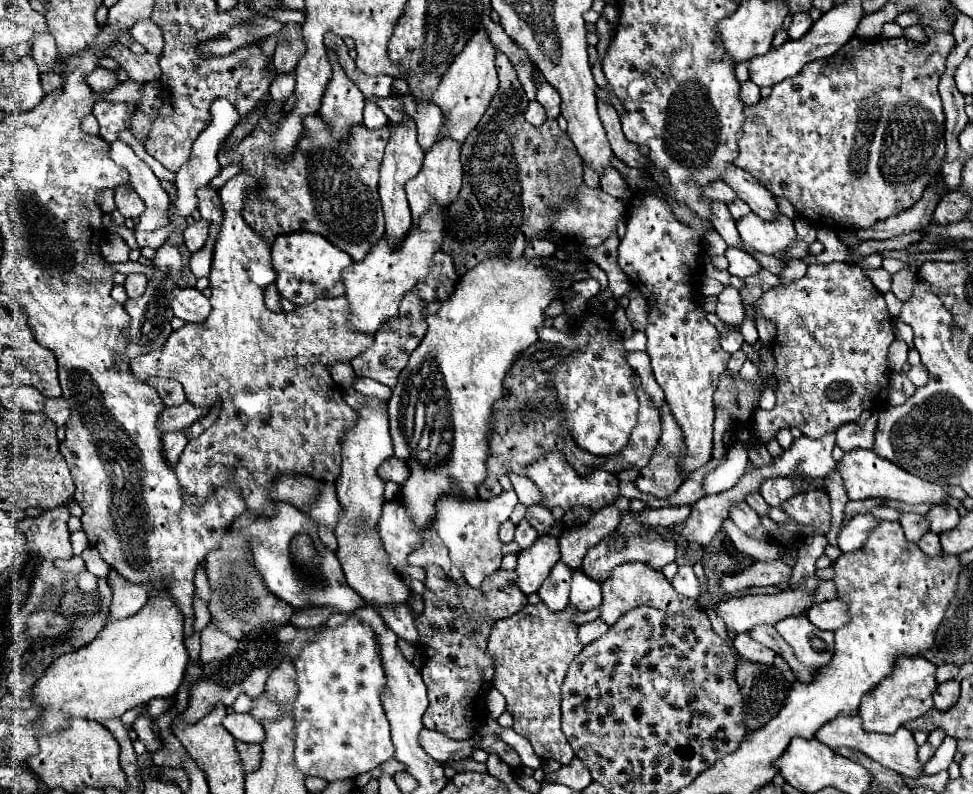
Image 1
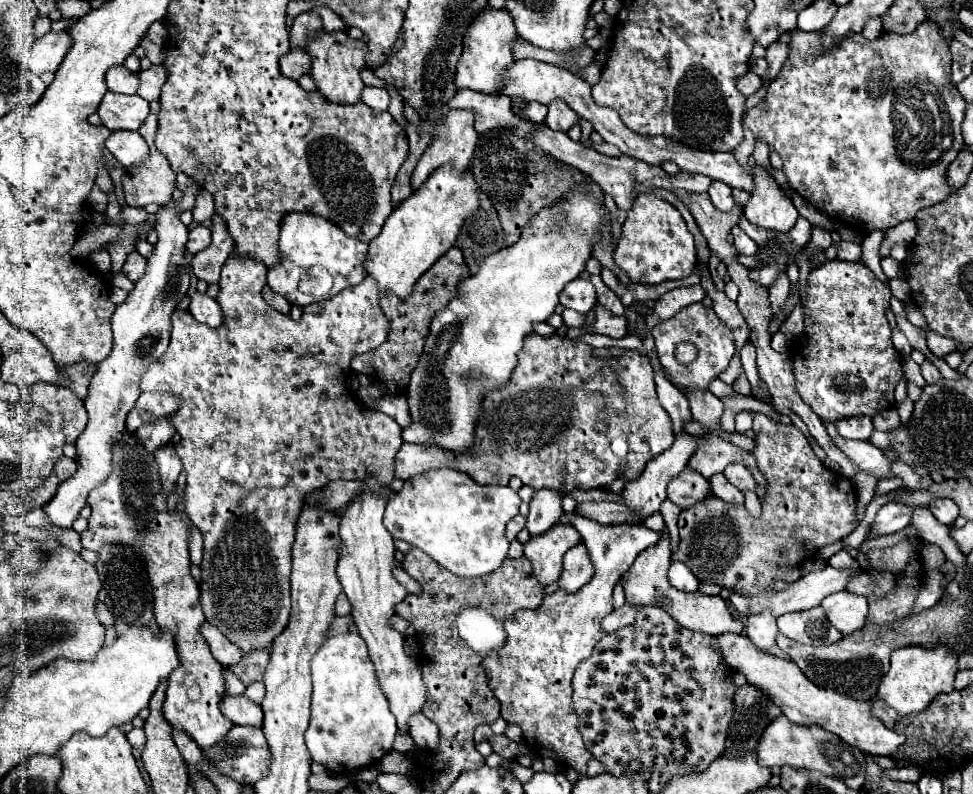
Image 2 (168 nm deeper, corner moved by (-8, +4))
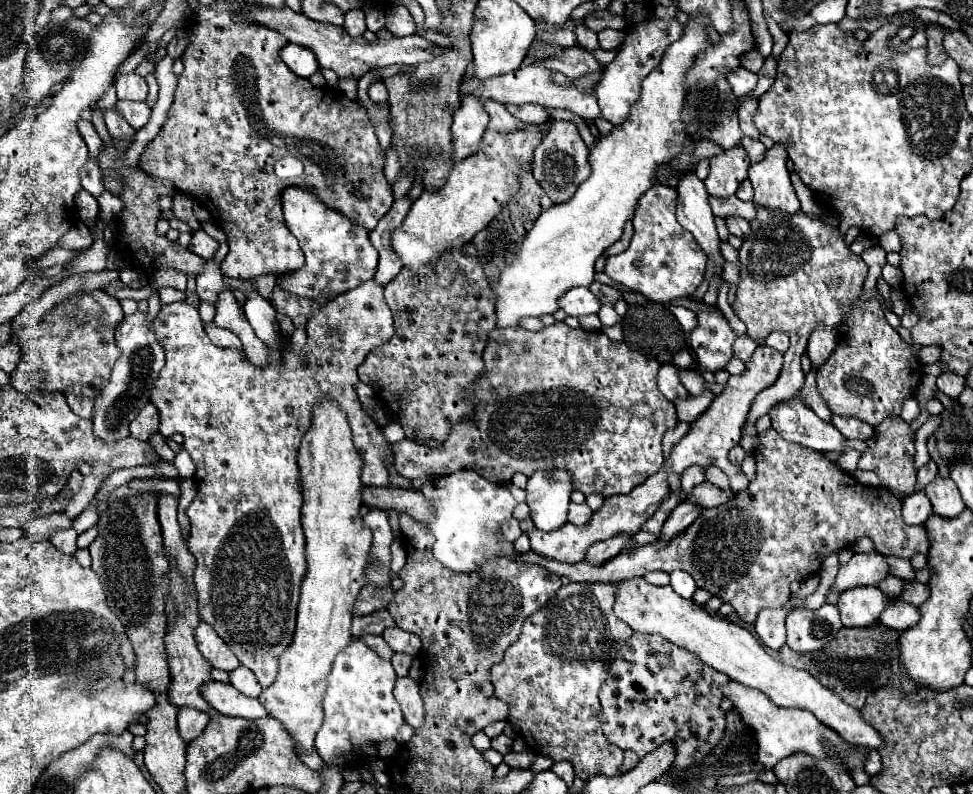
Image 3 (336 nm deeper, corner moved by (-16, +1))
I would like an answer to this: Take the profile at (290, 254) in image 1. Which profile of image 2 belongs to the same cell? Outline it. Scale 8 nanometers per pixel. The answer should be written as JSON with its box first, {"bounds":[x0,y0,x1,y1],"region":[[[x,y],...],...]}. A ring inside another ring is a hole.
{"bounds":[268,212,368,306],"region":[[[310,212],[284,214],[282,232],[280,232],[280,252],[282,252],[282,262],[268,270],[268,286],[276,294],[284,296],[286,300],[290,300],[292,304],[298,304],[298,306],[308,306],[308,304],[316,302],[316,298],[312,294],[306,294],[300,288],[304,274],[312,266],[322,266],[332,274],[334,284],[326,298],[332,298],[340,290],[358,284],[366,276],[364,262],[366,262],[366,254],[368,254],[368,244],[346,236],[338,226],[334,226],[332,222],[324,220],[322,216],[316,216]]]}

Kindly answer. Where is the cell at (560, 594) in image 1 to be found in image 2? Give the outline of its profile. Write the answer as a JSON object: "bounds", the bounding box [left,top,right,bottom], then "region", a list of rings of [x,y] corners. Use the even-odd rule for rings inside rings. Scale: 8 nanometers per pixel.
{"bounds":[558,542,594,592],"region":[[[580,542],[566,552],[564,570],[558,584],[566,592],[576,592],[592,578],[592,574],[594,574],[594,564],[588,556],[586,546]]]}

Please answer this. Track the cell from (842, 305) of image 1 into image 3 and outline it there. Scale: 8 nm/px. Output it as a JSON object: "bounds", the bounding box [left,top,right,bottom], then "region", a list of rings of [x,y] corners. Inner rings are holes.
{"bounds":[816,289,922,427],"region":[[[862,289],[858,301],[852,301],[844,313],[844,323],[848,323],[848,333],[840,335],[836,351],[818,367],[816,387],[834,415],[856,417],[876,427],[886,417],[900,415],[902,401],[912,397],[920,385],[922,365],[912,347],[886,321],[878,289],[870,299],[864,299]]]}

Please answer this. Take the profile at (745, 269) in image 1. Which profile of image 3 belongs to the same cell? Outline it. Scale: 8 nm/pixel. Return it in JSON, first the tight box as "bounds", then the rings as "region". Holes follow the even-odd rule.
{"bounds":[726,217,750,239],"region":[[[728,217],[726,219],[726,225],[728,225],[728,231],[740,239],[748,237],[748,231],[750,231],[750,223],[742,217]]]}

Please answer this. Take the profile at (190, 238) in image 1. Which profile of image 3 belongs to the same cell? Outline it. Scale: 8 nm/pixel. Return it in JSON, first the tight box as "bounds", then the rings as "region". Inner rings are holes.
{"bounds":[188,231,218,259],"region":[[[194,231],[188,249],[192,253],[200,255],[202,259],[210,259],[216,253],[216,249],[218,249],[218,241],[214,237],[210,237],[208,233],[204,233],[204,231]]]}

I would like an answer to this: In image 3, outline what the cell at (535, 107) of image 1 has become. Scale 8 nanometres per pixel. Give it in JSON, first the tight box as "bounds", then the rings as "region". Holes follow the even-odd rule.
{"bounds":[506,105,550,125],"region":[[[506,105],[506,109],[520,121],[532,123],[532,125],[546,125],[550,121],[550,115],[546,107],[540,105]]]}

